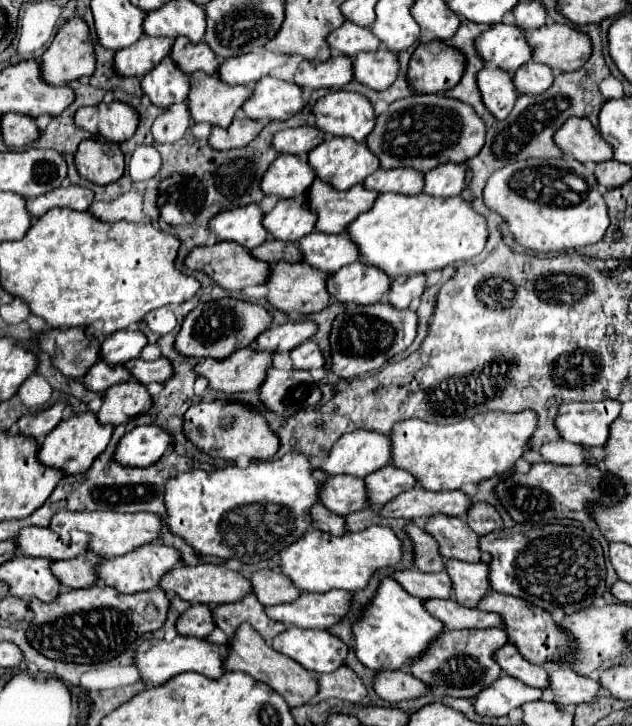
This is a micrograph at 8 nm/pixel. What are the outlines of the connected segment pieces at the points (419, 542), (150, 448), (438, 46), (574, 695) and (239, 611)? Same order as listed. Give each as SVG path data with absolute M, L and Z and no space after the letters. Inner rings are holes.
M408 522L404 526L408 538L412 540L412 552L414 552L414 568L422 570L422 572L440 572L444 570L444 558L440 556L436 542L432 540L432 536L428 536L422 528L414 526L412 522Z
M154 424L136 426L120 440L116 462L124 466L150 466L158 462L172 444L174 436L168 434L168 430Z
M442 40L420 44L410 58L408 80L418 94L444 94L454 88L466 68L466 58L458 48Z
M550 666L548 680L548 690L554 694L552 702L562 706L592 702L594 694L600 690L600 684L596 684L596 680L570 672L570 668L562 666Z
M246 594L242 600L234 604L214 606L212 616L216 628L226 632L226 636L232 636L238 624L248 622L266 640L266 644L270 644L274 636L278 636L284 628L284 624L272 624L272 620L264 616L264 606L252 594Z

